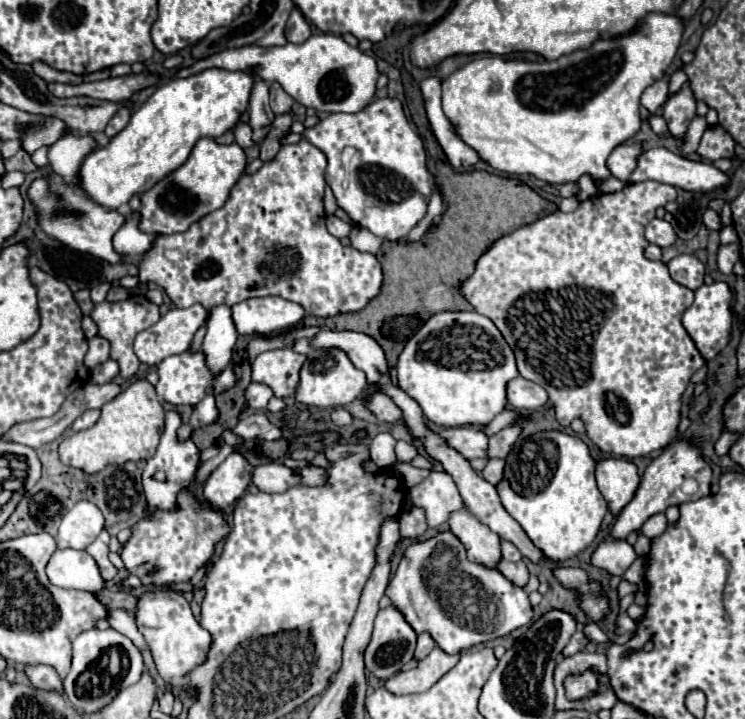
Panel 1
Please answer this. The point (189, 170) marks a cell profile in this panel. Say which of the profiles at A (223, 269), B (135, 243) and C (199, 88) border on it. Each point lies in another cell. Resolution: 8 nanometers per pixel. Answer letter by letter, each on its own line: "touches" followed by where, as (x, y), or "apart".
A: touches (204, 214)
B: touches (139, 227)
C: touches (178, 166)

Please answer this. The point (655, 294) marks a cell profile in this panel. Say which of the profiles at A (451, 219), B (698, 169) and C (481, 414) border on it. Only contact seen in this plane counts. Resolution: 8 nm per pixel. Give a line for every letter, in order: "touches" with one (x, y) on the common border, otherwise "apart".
A: touches (493, 242)
B: touches (655, 180)
C: touches (502, 335)

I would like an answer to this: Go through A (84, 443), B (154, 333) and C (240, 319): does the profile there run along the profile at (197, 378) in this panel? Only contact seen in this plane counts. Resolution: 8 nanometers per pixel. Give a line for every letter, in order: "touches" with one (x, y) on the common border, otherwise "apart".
A: touches (157, 395)
B: touches (172, 355)
C: apart

